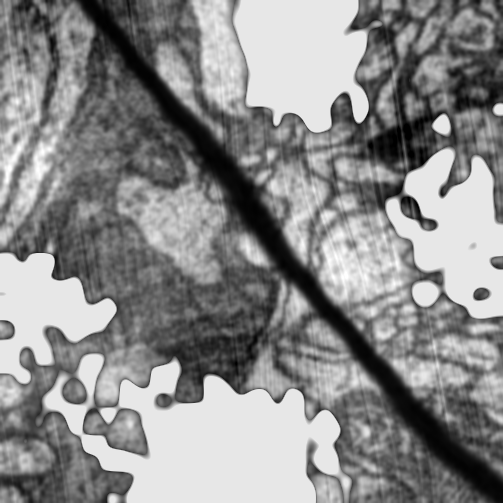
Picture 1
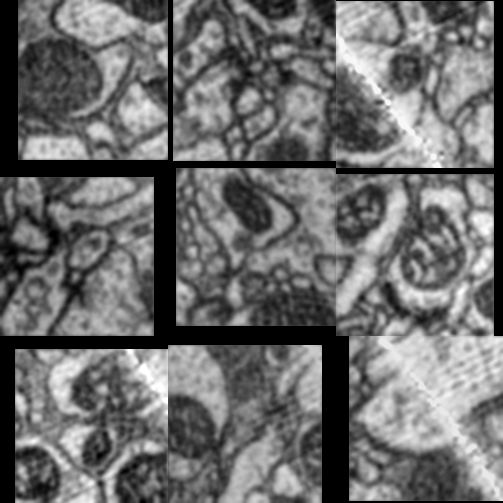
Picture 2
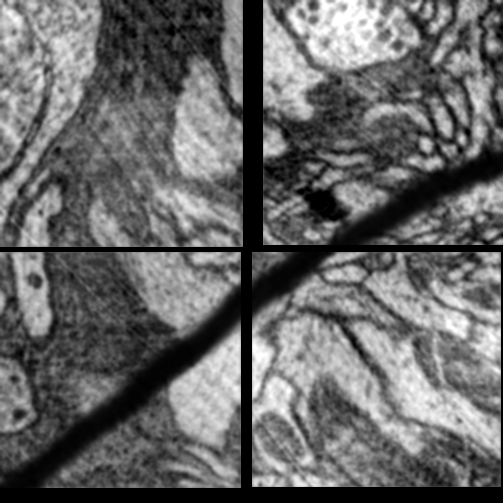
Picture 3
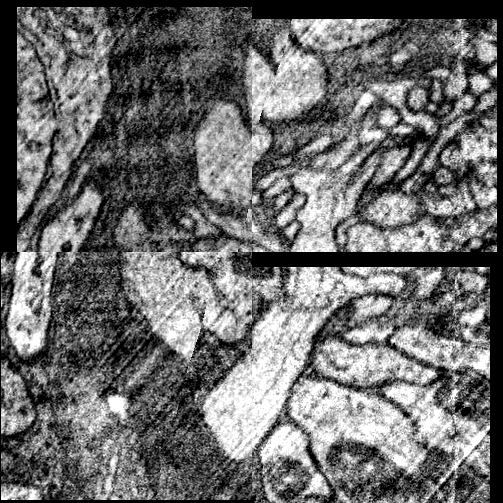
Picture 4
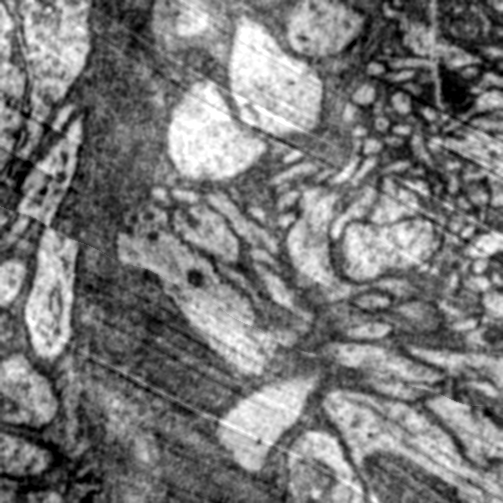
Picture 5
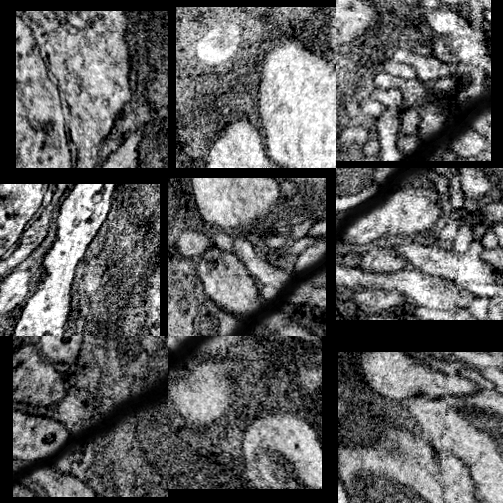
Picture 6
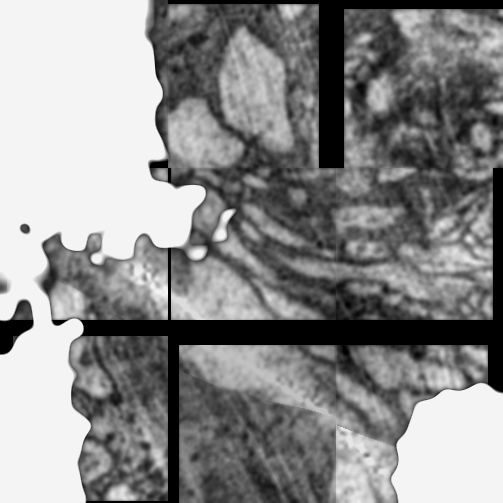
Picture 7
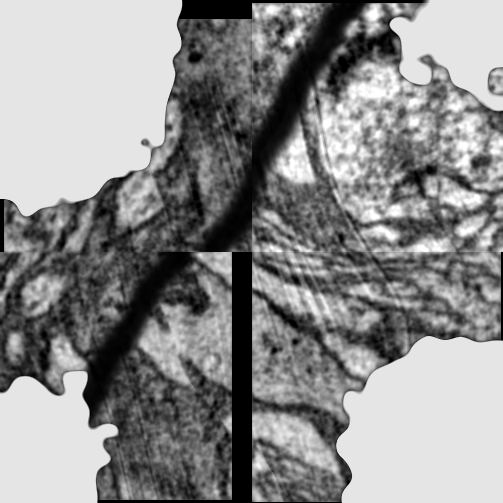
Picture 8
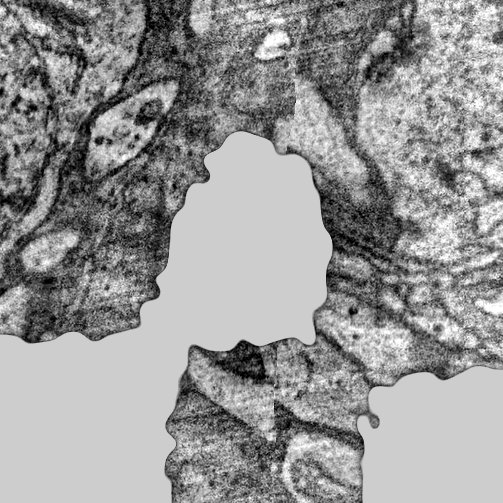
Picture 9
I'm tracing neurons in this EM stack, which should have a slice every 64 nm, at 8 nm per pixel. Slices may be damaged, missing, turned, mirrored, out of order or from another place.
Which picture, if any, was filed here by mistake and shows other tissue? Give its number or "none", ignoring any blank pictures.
2

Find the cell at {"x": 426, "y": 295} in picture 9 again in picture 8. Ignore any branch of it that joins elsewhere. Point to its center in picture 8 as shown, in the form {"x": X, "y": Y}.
{"x": 397, "y": 289}

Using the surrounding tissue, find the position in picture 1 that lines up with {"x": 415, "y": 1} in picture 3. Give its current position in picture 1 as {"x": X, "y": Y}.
{"x": 387, "y": 15}

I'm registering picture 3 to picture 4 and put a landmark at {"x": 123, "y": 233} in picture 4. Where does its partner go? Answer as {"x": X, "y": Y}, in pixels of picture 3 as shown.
{"x": 103, "y": 221}

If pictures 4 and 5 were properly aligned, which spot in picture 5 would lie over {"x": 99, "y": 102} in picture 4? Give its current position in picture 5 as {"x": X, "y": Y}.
{"x": 70, "y": 63}

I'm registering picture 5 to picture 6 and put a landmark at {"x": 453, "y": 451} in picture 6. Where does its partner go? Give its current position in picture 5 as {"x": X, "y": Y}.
{"x": 494, "y": 453}

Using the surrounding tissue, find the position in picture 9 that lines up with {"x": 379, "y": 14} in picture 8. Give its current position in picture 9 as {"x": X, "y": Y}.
{"x": 407, "y": 22}

